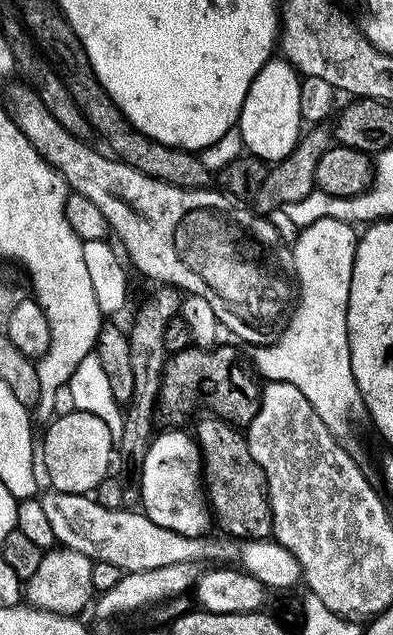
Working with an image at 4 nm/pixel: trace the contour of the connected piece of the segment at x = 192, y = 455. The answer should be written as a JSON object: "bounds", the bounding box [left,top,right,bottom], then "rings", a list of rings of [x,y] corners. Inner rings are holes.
{"bounds":[139,431,209,537],"rings":[[[183,431],[159,433],[150,441],[144,463],[139,470],[142,512],[163,529],[188,537],[198,537],[204,532],[203,518],[207,519],[209,515],[203,488],[200,449],[196,440]]]}

